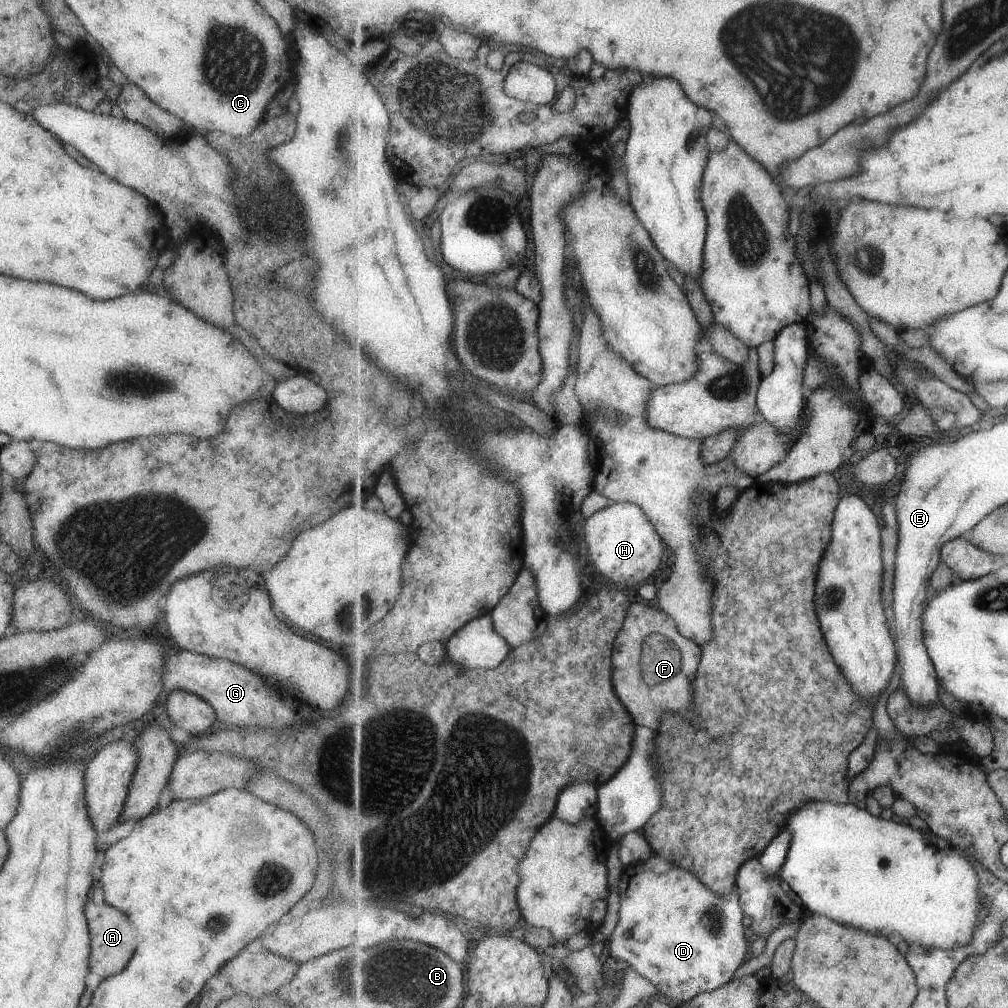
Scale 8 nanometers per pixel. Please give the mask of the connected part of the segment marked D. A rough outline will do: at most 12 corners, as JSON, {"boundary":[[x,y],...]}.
{"boundary":[[653,853],[624,867],[610,954],[688,1003],[749,942],[719,896]]}

